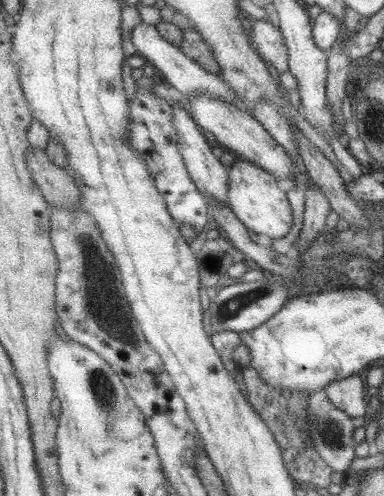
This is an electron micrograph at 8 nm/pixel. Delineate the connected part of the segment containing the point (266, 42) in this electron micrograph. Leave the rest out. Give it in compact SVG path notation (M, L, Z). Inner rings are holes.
M253 20L248 35L249 39L251 37L250 44L265 63L273 66L279 74L288 69L287 48L279 28L268 21Z

